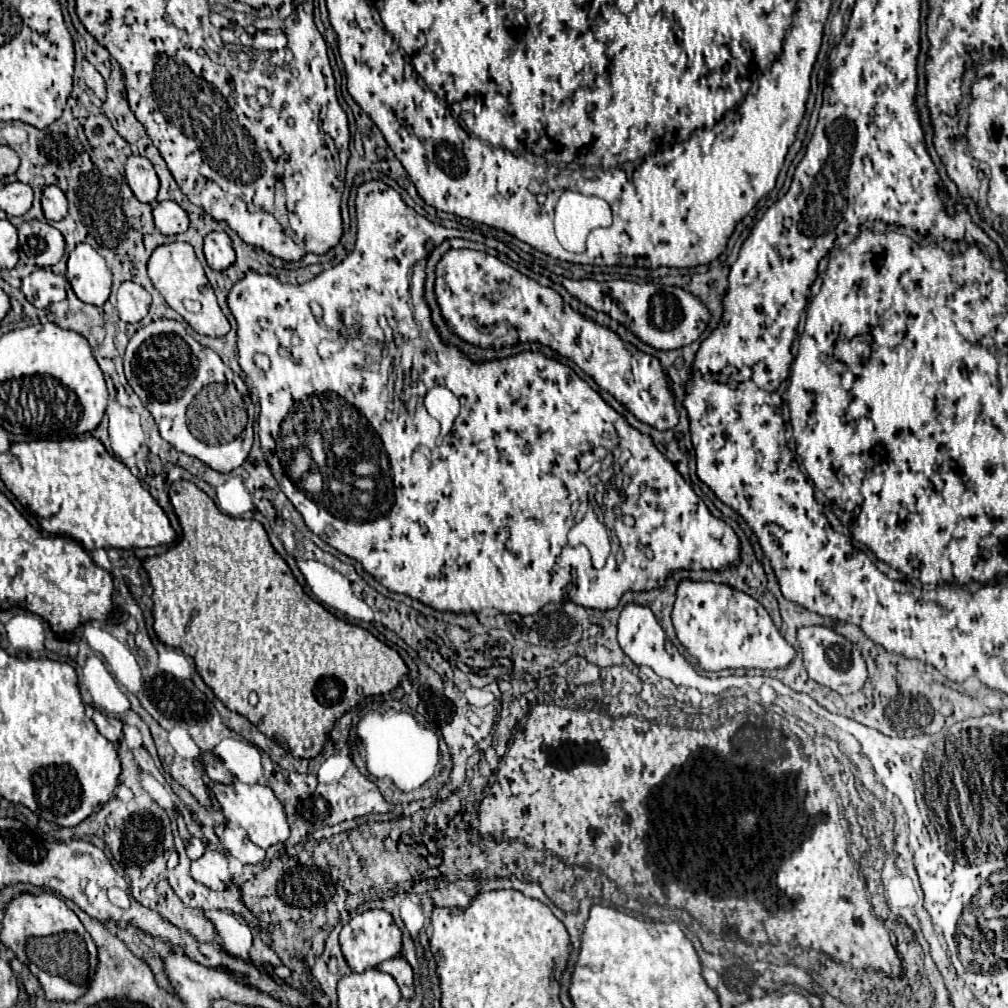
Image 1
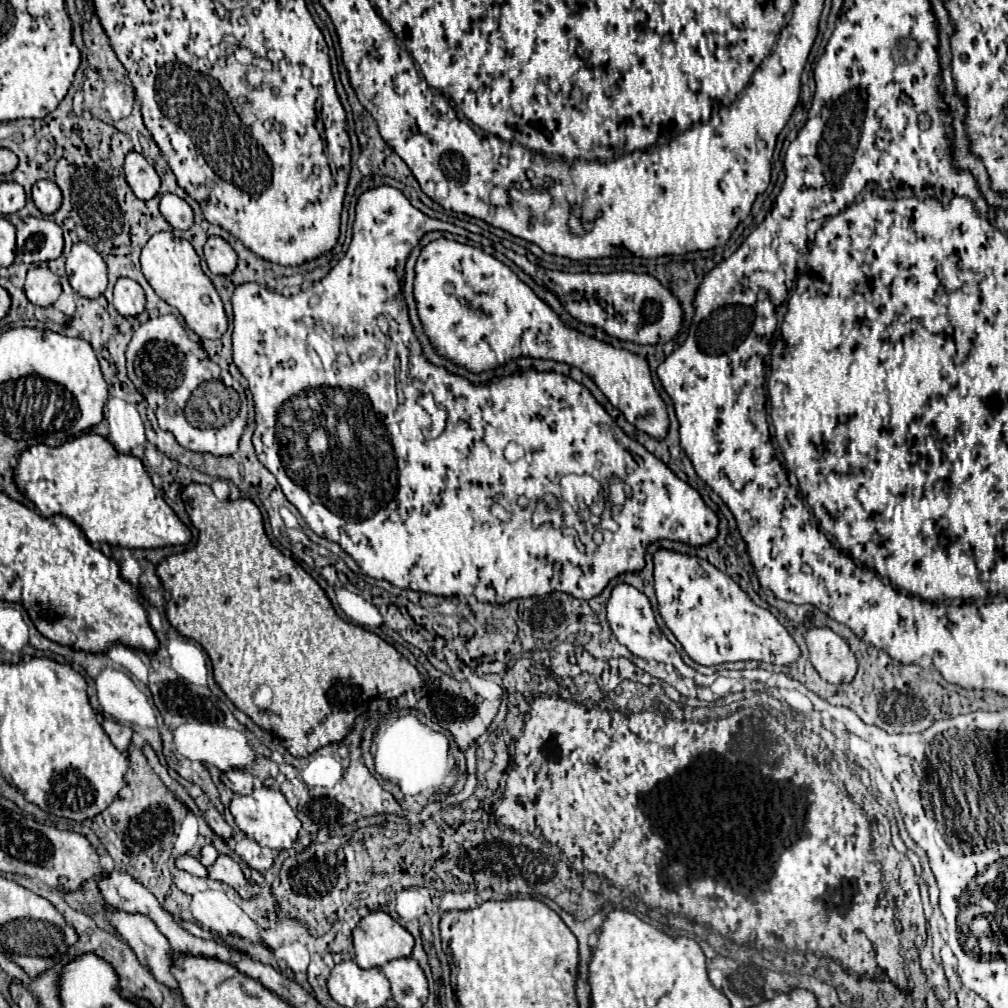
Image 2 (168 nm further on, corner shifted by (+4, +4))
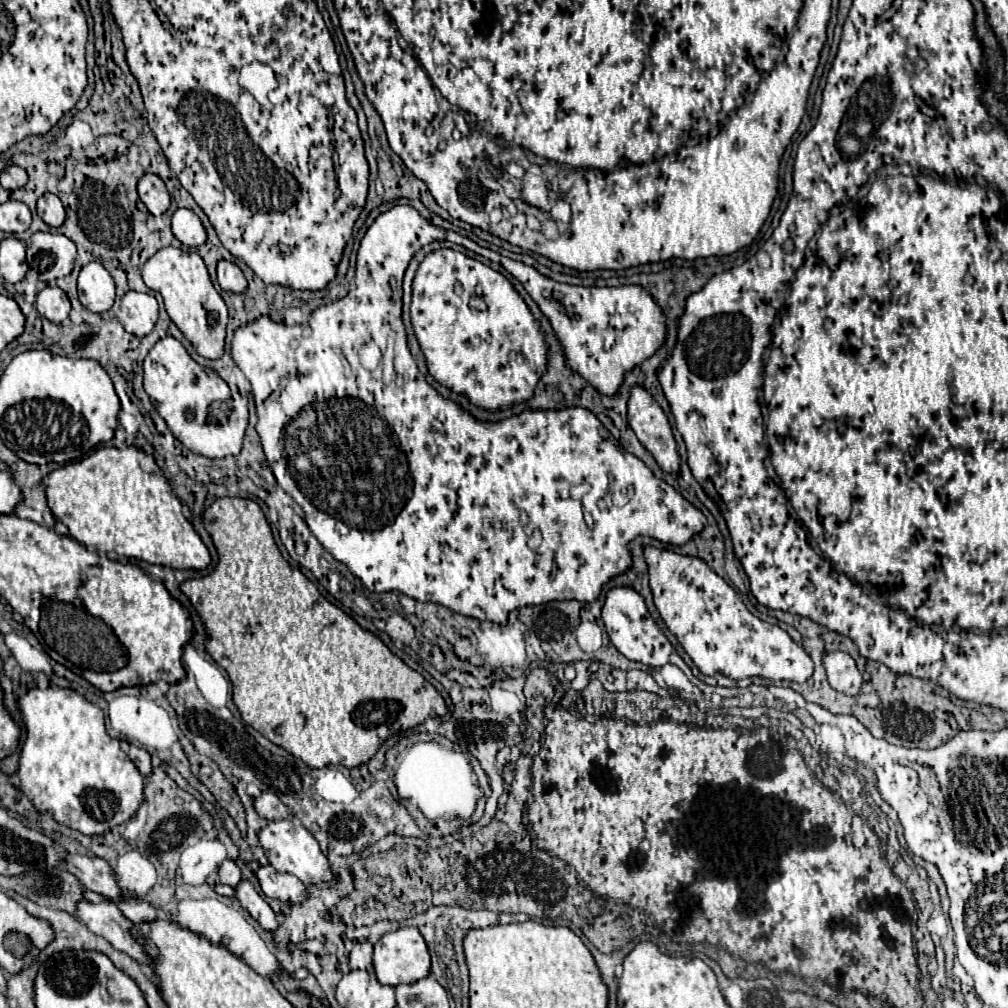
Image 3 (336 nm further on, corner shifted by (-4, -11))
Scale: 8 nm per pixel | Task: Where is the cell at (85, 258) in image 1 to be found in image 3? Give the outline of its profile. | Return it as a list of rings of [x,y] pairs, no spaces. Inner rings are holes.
[[[92,261],[82,267],[78,277],[80,303],[92,313],[104,313],[112,307],[116,296],[114,279],[102,263]]]

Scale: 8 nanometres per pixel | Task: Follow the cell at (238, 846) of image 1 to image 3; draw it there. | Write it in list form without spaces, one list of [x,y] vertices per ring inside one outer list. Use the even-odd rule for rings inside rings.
[[[264,865],[256,871],[256,877],[260,881],[262,891],[268,897],[274,897],[280,901],[292,901],[292,903],[306,901],[306,885],[300,883],[294,875],[278,873],[272,865]]]

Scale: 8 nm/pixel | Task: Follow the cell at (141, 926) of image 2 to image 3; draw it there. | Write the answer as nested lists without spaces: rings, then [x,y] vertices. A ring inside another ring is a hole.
[[[80,899],[80,903],[76,903],[74,917],[84,923],[92,933],[110,941],[114,949],[130,955],[132,959],[140,959],[142,963],[150,963],[144,947],[130,933],[132,921],[124,917],[114,903],[104,901],[94,905],[86,899]]]

